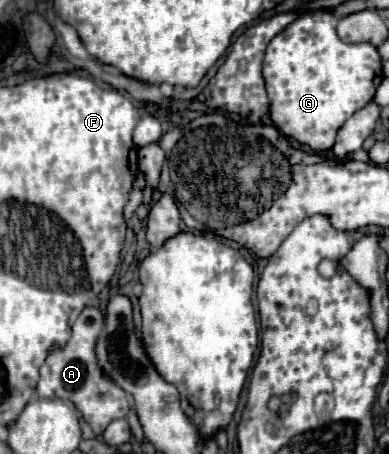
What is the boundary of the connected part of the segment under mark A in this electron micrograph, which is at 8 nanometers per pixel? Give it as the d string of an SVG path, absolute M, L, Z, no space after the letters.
M85 308L73 324L69 342L63 348L53 346L49 350L37 384L37 394L41 398L59 398L73 402L87 424L93 428L95 436L101 436L111 420L123 418L129 412L127 392L113 384L113 380L109 380L105 372L97 368L97 354L93 352L93 344L97 344L97 332L101 332L101 324L105 324L105 314L99 308Z

